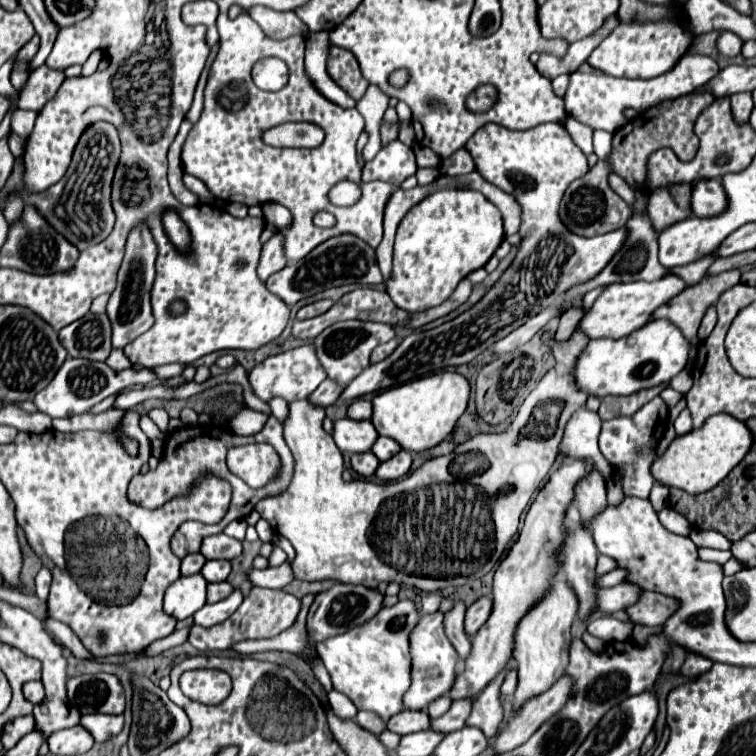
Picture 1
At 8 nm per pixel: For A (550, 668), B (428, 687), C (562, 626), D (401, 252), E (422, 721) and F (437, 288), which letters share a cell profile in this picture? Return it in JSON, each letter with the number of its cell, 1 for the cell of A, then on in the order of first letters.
{"A":1,"B":2,"C":1,"D":3,"E":4,"F":3}

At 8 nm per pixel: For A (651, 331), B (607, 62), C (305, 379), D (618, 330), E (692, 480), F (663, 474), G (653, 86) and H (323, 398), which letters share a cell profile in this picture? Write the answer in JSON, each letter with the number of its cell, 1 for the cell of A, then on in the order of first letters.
{"A":1,"B":2,"C":3,"D":4,"E":5,"F":5,"G":6,"H":7}

